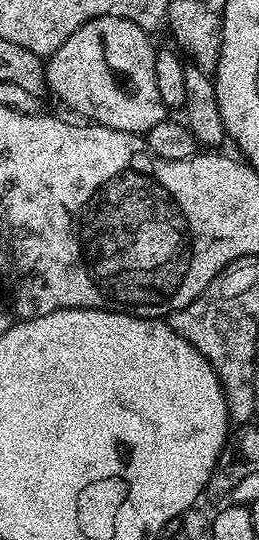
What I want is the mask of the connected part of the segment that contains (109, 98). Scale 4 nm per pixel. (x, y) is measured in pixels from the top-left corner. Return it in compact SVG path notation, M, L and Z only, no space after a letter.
M119 16L92 18L90 22L83 24L75 32L71 32L71 36L67 36L67 40L63 40L63 44L54 54L48 55L45 62L45 85L48 93L51 92L59 101L66 102L75 113L82 114L85 117L82 119L88 120L90 123L106 126L119 132L127 132L138 136L144 135L146 130L155 128L155 124L159 124L167 117L167 107L163 104L163 96L159 96L159 88L155 85L155 60L157 59L158 47L153 46L153 42L149 38L152 38L150 31L139 28L139 24L135 24L126 18L120 18Z

